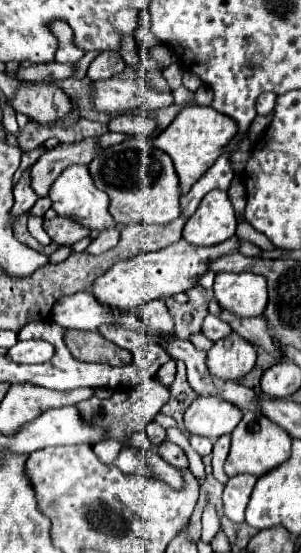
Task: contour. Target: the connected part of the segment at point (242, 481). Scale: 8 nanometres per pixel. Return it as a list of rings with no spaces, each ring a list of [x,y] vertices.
[[[246,473],[234,475],[226,483],[224,497],[222,497],[224,499],[224,511],[234,523],[244,523],[244,509],[248,505],[254,483],[256,483],[256,477],[246,475]]]

